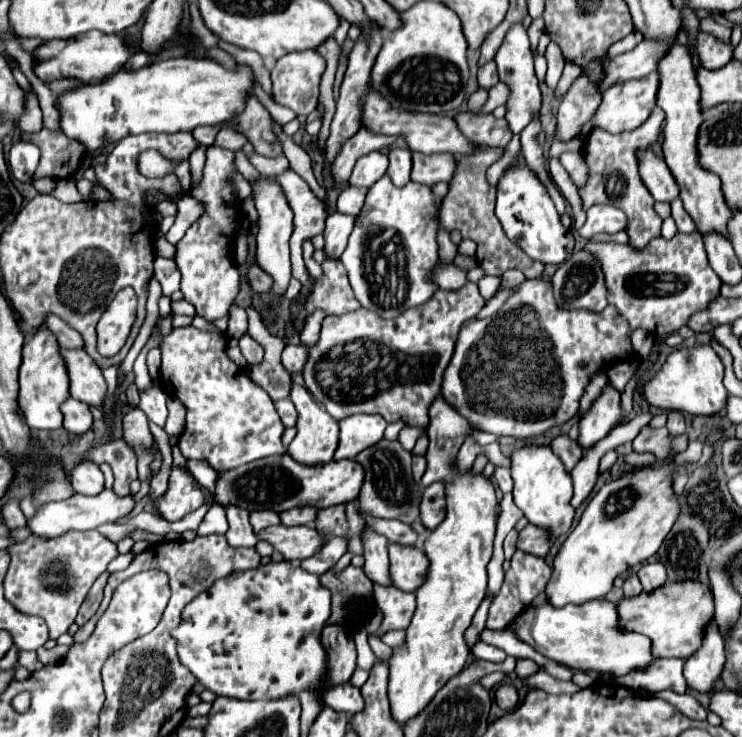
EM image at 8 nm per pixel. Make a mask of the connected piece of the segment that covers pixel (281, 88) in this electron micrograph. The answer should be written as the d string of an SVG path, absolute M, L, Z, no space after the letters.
M316 50L292 52L278 58L270 72L272 100L278 102L280 106L288 106L298 116L308 116L318 104L318 86L320 86L322 72L324 72L324 60L320 58L320 54L316 54Z

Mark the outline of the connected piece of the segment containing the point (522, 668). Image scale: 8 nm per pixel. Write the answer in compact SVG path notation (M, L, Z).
M518 660L518 664L516 664L516 674L518 674L518 678L526 680L526 678L534 676L536 672L538 672L538 664L536 664L534 660Z

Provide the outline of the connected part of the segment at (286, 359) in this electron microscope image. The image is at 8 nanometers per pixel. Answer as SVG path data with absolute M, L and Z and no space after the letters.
M286 344L286 346L284 346L282 364L284 364L292 374L302 372L302 368L304 368L304 358L308 358L308 348L306 348L306 346L302 346L302 344L298 344L298 346Z

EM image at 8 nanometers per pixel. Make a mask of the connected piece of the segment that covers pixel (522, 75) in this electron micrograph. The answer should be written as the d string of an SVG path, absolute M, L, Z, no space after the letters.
M512 24L508 34L504 36L504 42L496 54L496 64L498 64L498 74L500 82L504 82L510 90L508 100L506 100L506 120L512 130L512 134L520 134L534 118L540 116L540 88L538 88L538 78L534 74L534 62L532 62L532 48L530 40L526 34L526 28L522 24Z

